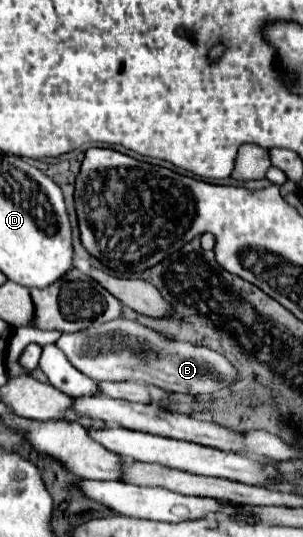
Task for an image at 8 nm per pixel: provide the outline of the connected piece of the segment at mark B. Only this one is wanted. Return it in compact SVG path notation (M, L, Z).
M125 318L101 326L91 326L89 330L63 334L55 342L55 346L63 350L67 360L79 372L97 382L133 380L157 386L165 392L189 394L193 398L199 398L199 396L217 394L219 390L233 386L237 378L233 364L215 350L193 346L189 342L177 342L153 328L141 326L139 322Z

